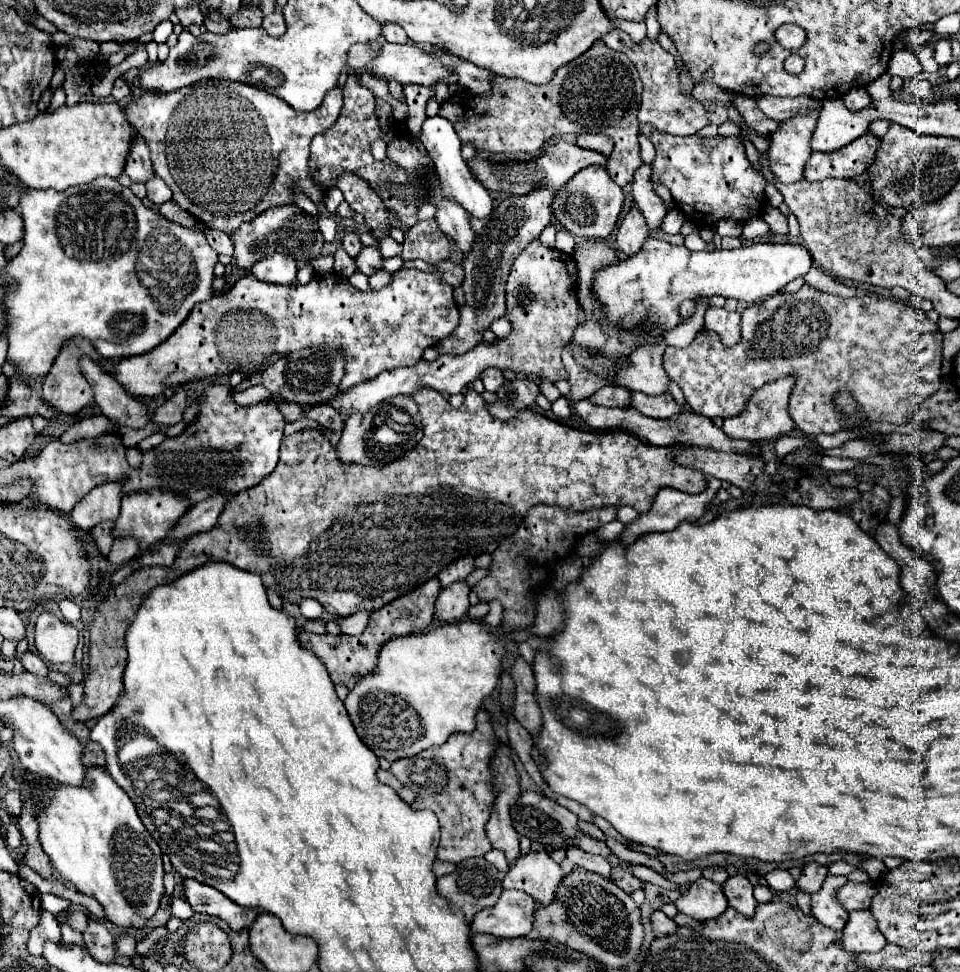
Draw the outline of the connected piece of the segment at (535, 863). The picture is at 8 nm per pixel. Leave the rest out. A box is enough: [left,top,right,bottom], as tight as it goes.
[502,852,566,904]

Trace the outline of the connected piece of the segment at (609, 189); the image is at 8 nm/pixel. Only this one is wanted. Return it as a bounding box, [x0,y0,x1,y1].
[552,166,624,240]

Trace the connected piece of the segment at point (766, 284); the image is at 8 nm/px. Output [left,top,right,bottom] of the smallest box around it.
[592,236,810,338]

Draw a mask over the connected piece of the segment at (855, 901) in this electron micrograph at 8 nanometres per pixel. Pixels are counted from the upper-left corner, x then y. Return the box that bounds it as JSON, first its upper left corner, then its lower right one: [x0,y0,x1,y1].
[836,882,876,912]

